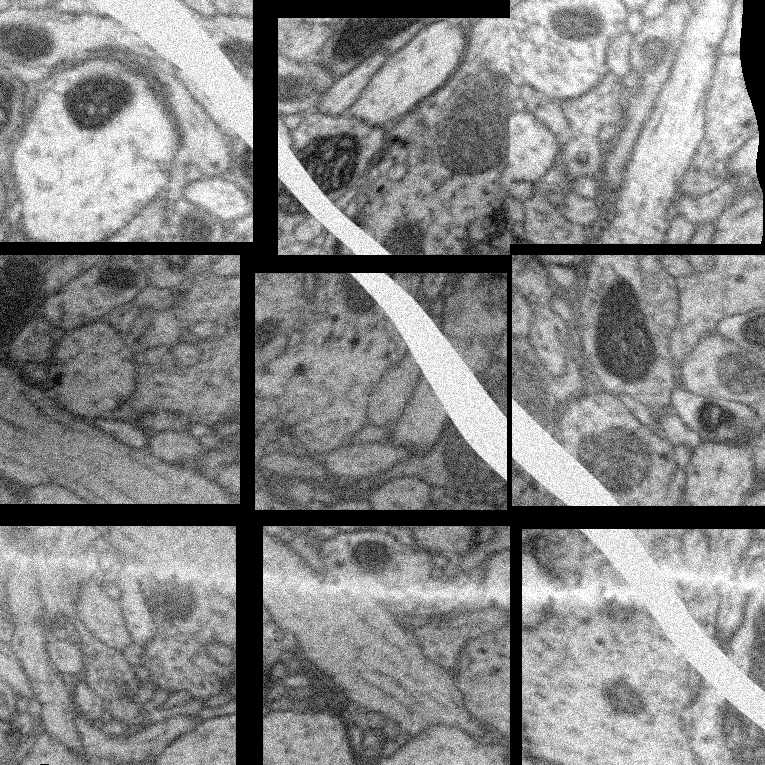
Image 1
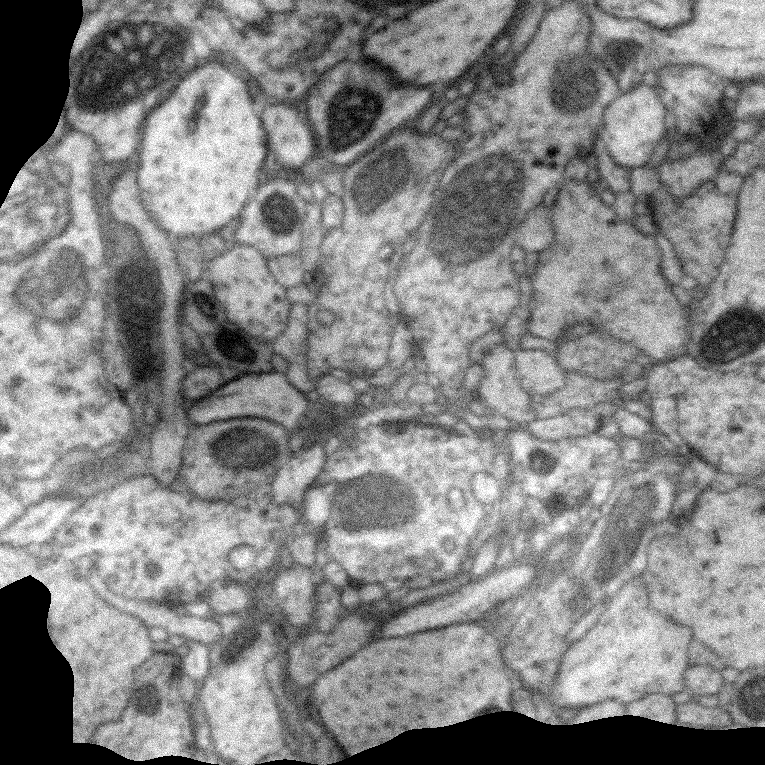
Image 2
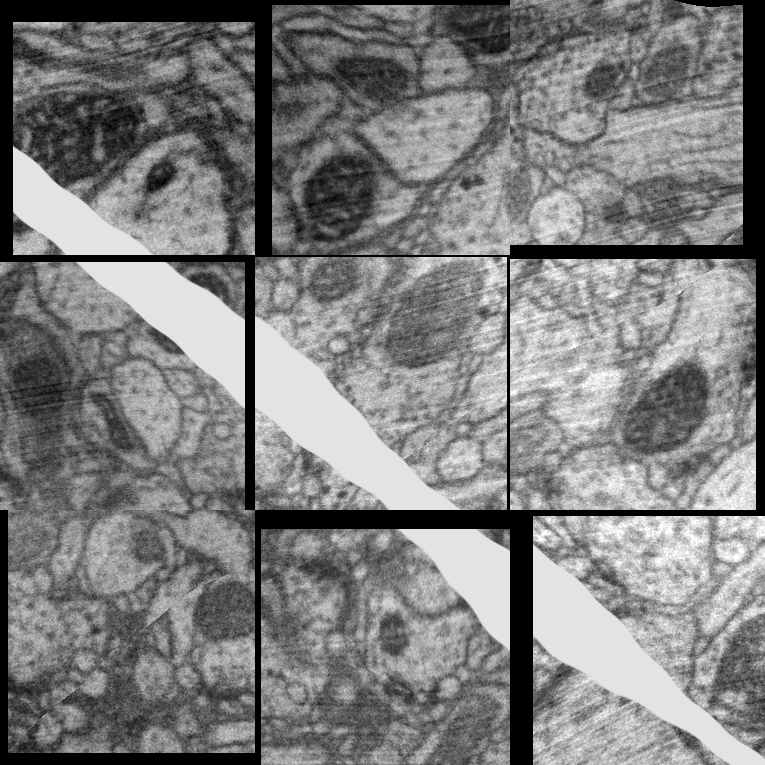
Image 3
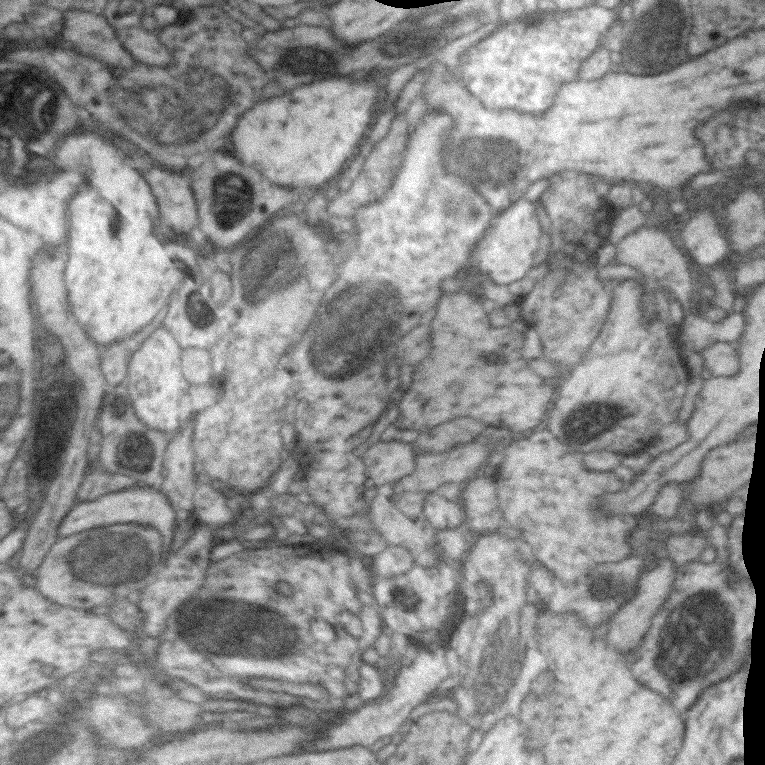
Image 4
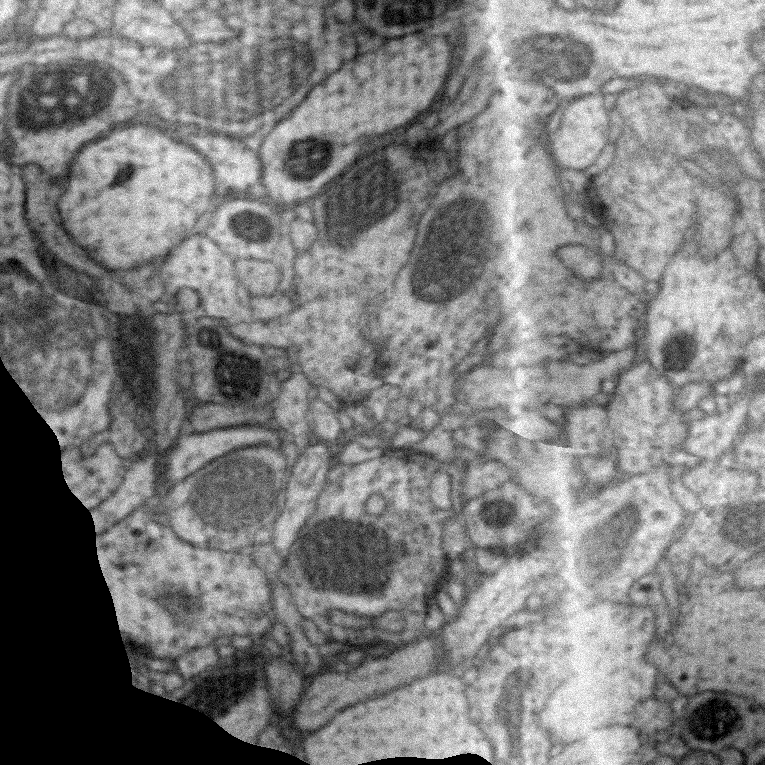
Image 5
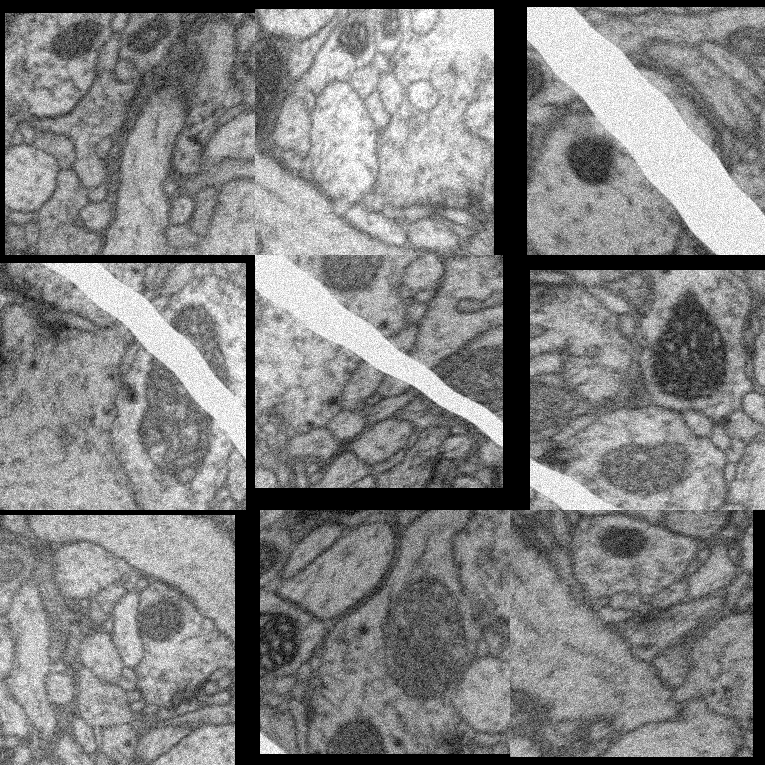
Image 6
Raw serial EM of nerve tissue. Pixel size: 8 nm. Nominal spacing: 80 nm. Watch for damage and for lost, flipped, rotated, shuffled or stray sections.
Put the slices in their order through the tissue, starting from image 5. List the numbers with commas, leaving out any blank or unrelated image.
5, 4, 2, 3, 6, 1

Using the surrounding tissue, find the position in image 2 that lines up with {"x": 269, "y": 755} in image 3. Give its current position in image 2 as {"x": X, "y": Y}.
{"x": 418, "y": 618}

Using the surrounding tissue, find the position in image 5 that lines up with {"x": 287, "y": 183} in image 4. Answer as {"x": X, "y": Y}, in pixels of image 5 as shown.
{"x": 379, "y": 128}

